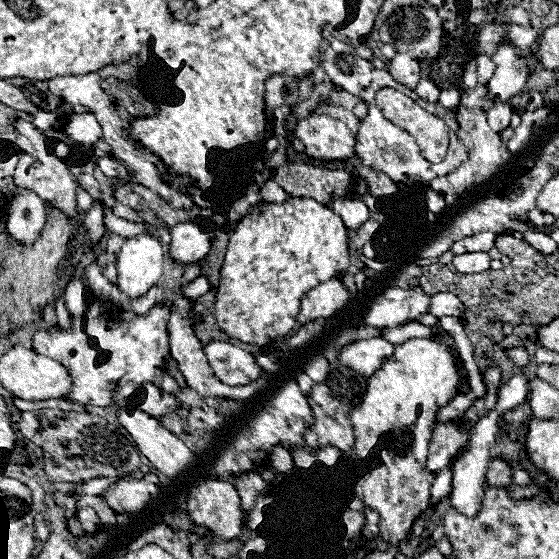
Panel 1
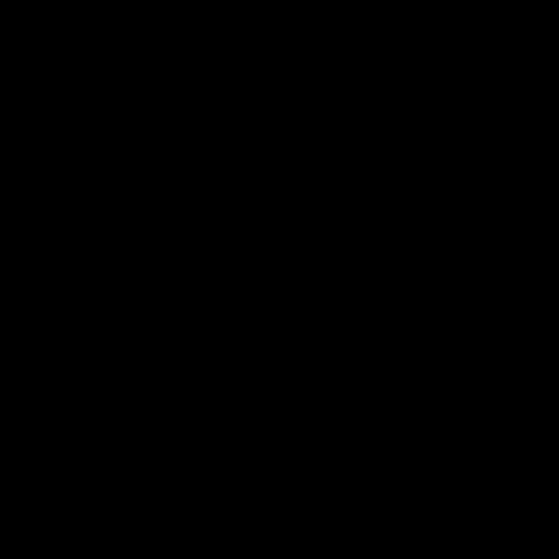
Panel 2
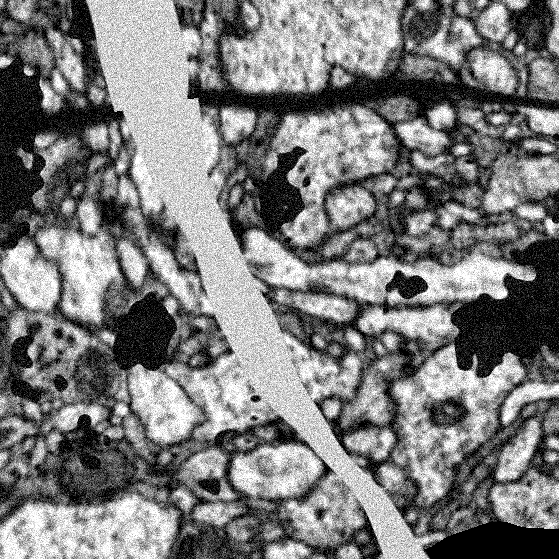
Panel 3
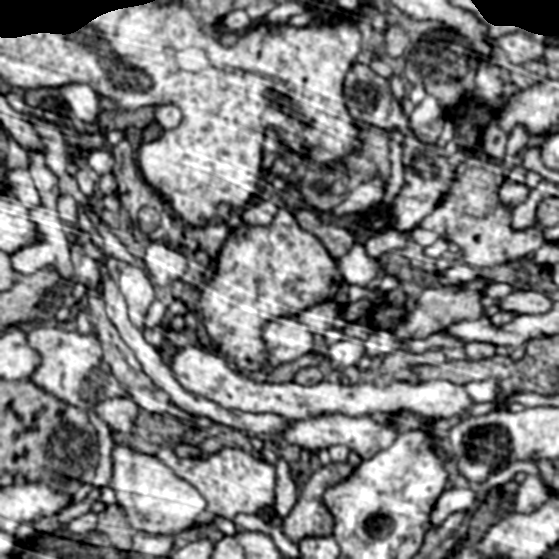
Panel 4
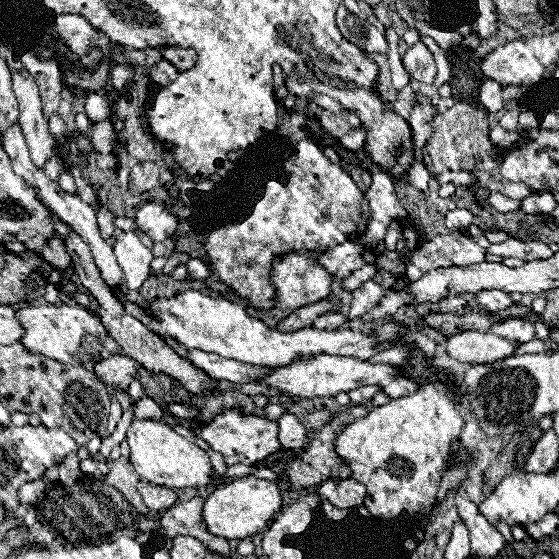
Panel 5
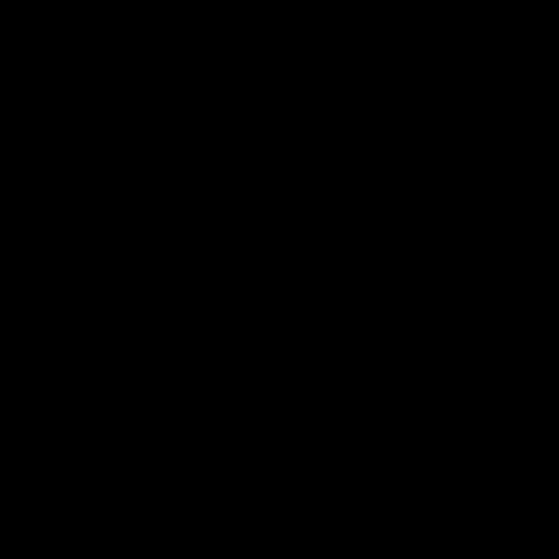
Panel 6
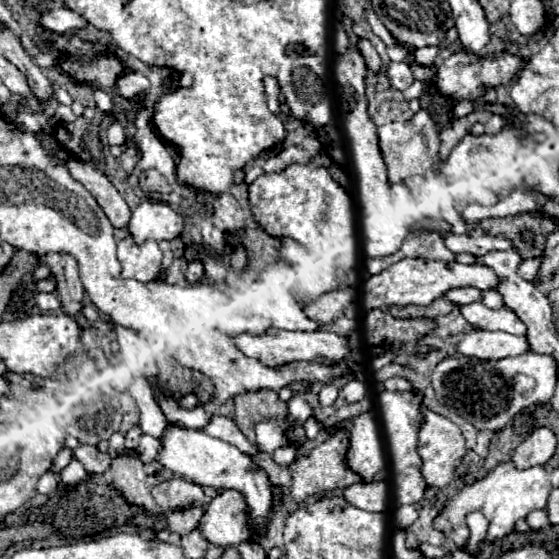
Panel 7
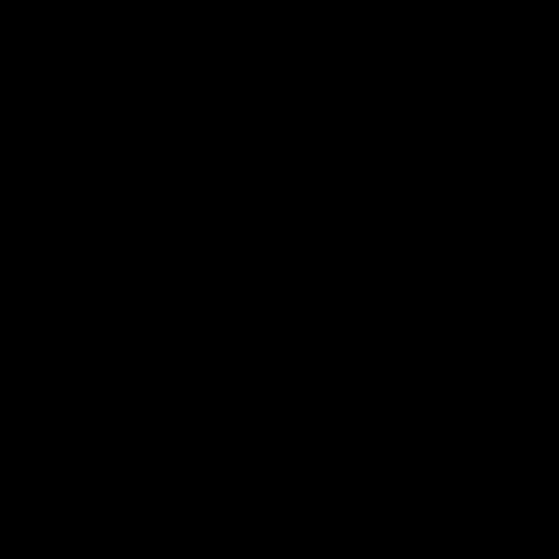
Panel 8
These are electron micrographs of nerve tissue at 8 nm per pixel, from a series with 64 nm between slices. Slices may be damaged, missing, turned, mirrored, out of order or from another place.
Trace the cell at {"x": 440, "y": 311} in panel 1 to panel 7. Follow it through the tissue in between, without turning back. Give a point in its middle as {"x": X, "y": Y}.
{"x": 478, "y": 314}

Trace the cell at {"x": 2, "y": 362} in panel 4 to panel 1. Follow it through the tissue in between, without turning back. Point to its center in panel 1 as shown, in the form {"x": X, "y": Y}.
{"x": 28, "y": 377}

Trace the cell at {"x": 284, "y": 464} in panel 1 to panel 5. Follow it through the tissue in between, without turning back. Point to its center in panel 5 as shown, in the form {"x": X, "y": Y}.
{"x": 293, "y": 430}

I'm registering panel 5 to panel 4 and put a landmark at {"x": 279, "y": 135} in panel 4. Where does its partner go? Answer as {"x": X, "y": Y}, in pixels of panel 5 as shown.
{"x": 291, "y": 70}

